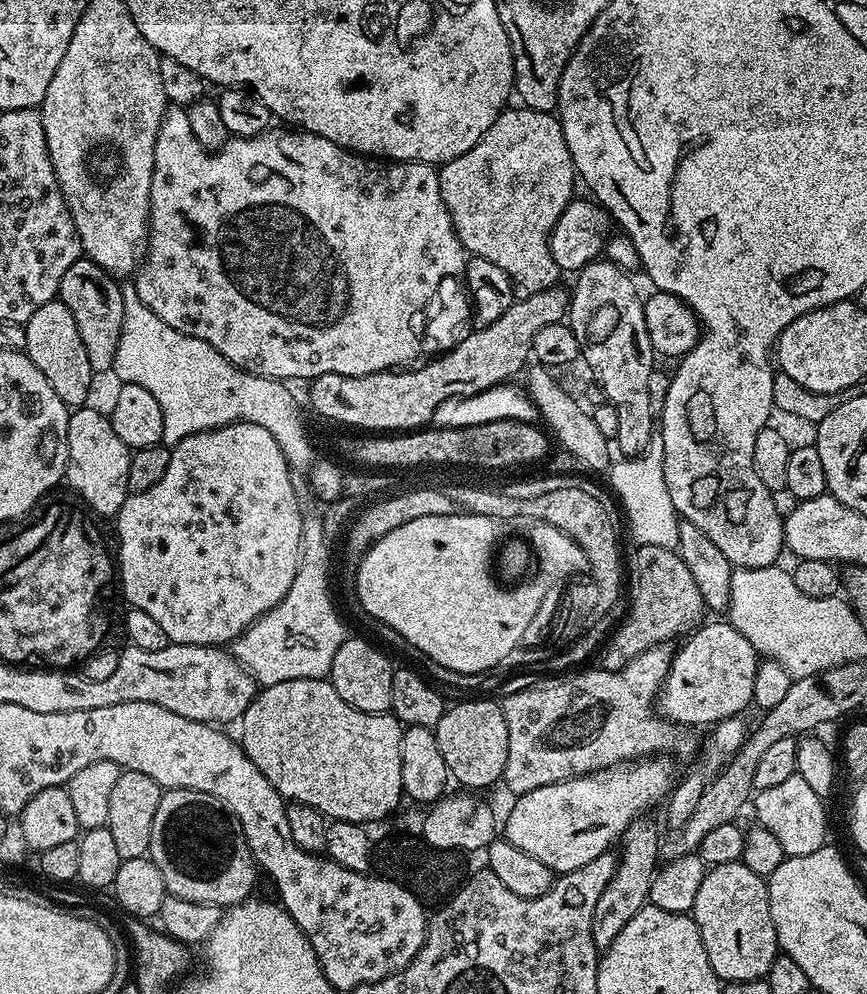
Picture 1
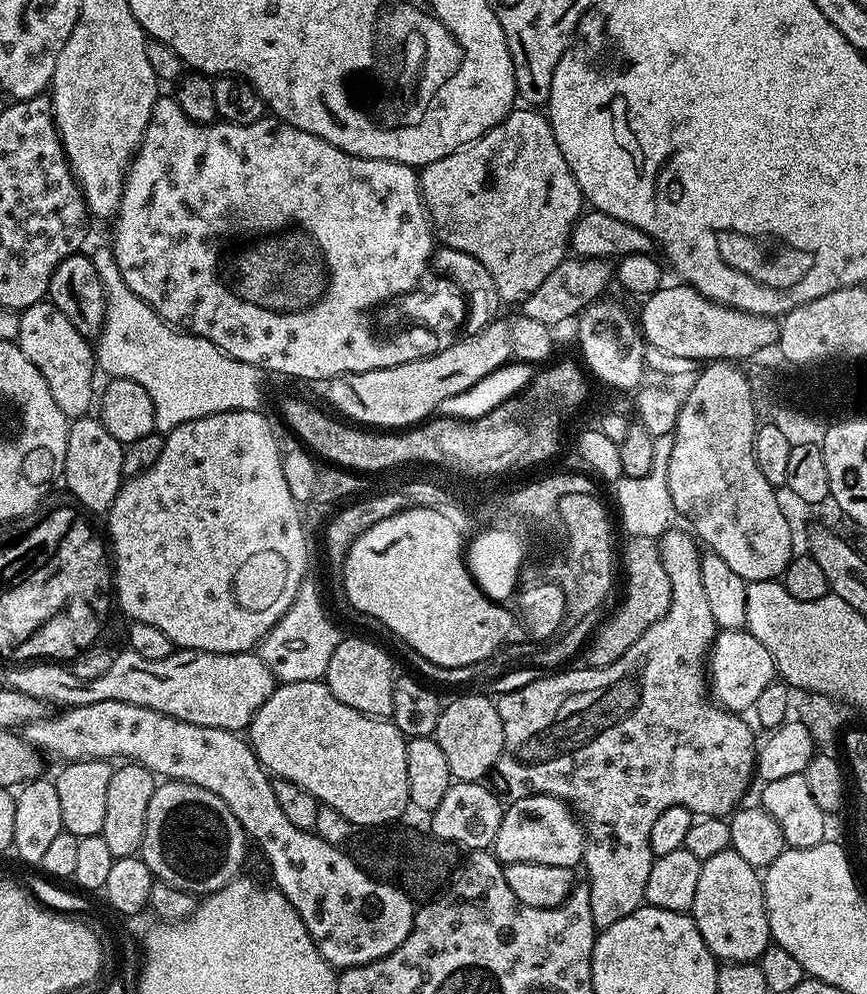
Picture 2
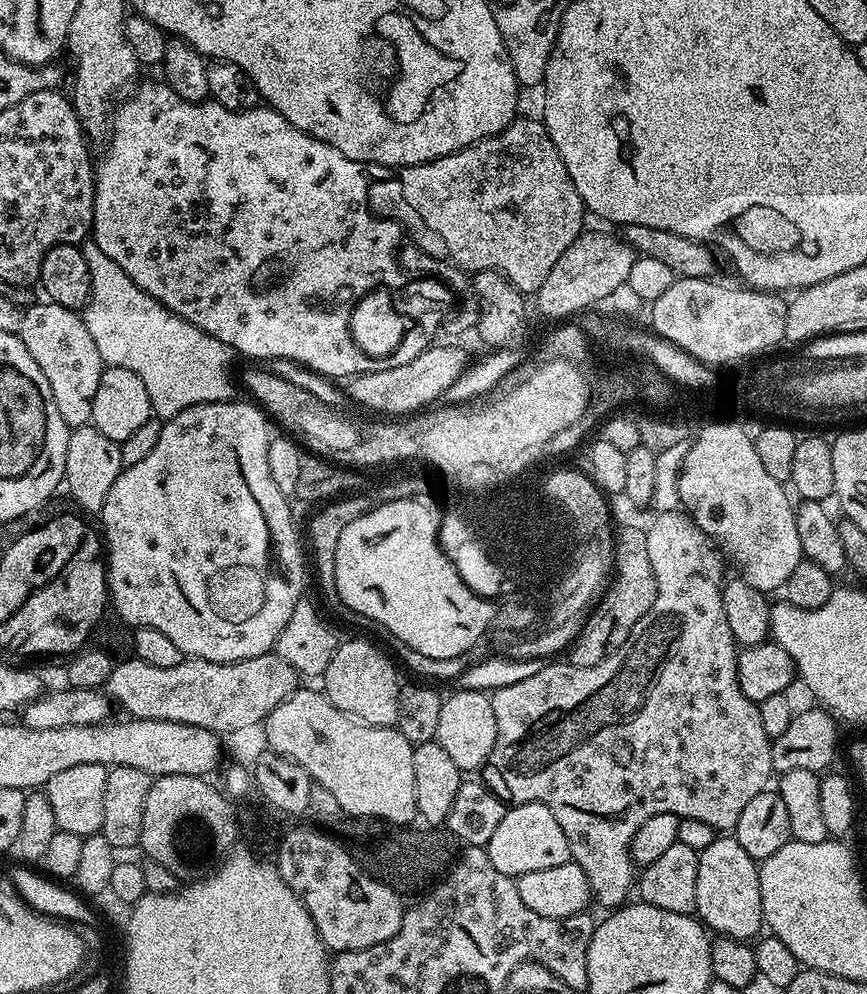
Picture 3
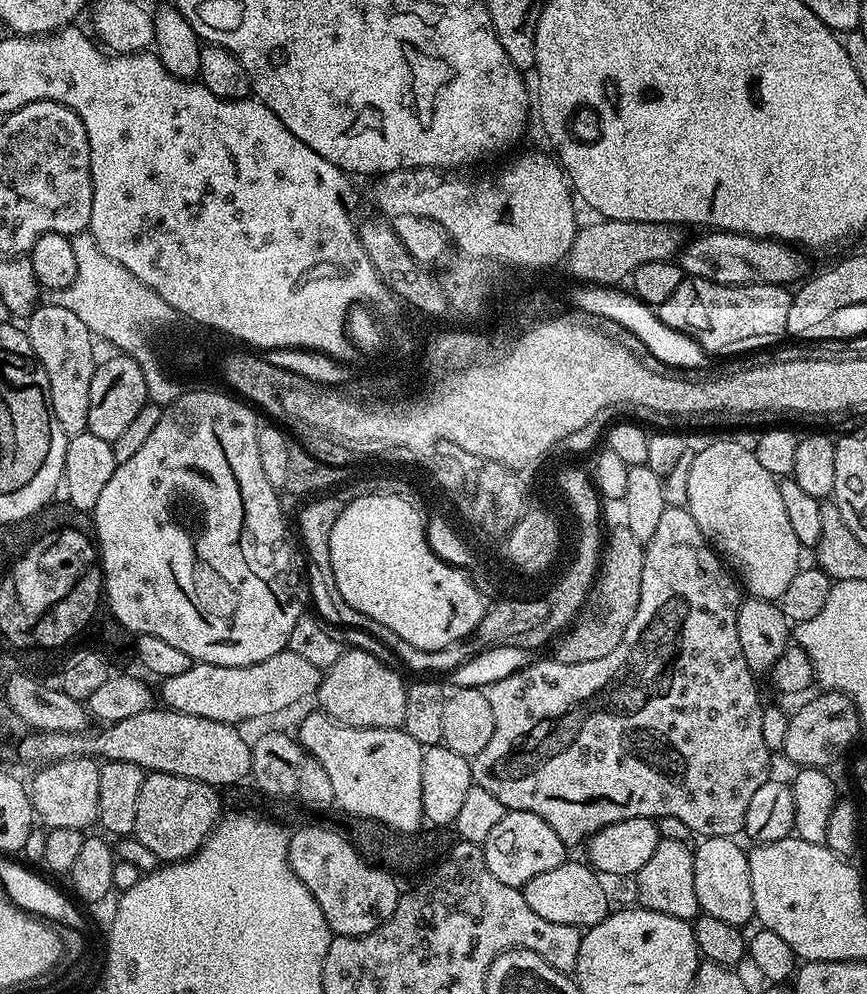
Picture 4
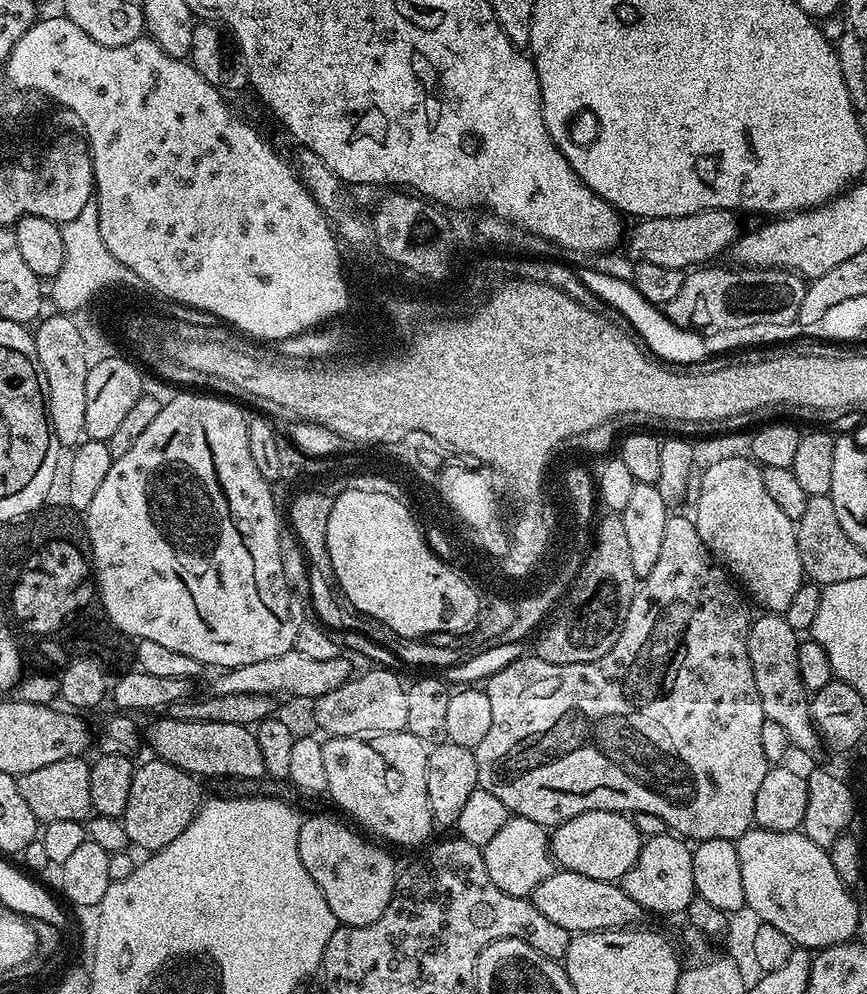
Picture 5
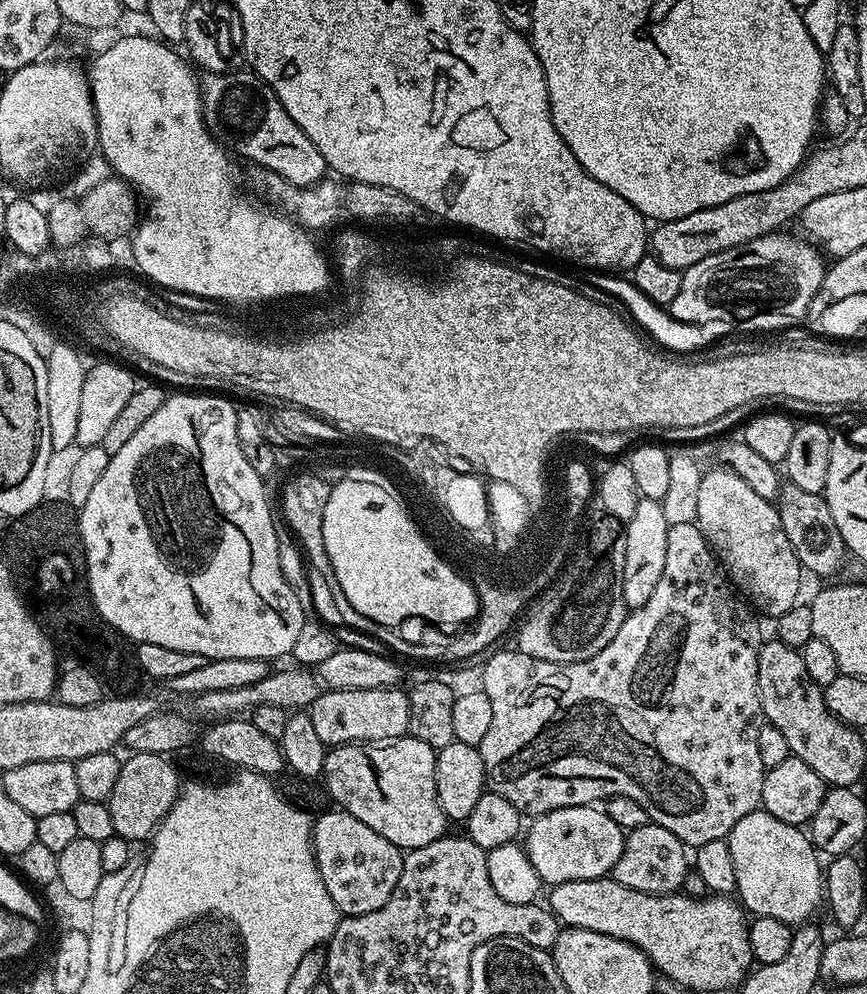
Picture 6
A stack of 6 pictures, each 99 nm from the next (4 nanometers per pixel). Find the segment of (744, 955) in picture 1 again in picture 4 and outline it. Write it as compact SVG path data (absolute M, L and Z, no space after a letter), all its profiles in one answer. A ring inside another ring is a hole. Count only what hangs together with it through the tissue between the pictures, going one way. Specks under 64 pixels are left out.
M710 836L699 841L700 845L695 845L692 857L694 858L694 894L698 894L698 902L700 903L700 911L703 915L713 916L719 922L735 924L737 926L744 926L744 923L749 919L750 921L755 917L754 910L754 890L750 887L750 862L748 861L748 852L745 849L740 849L736 845L737 841L730 836Z

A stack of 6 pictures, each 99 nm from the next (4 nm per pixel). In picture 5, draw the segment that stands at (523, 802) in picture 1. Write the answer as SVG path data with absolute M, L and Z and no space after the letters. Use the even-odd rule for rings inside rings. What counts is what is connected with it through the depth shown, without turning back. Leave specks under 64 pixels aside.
M512 816L490 842L482 845L486 871L494 886L511 896L531 897L532 891L541 882L546 882L554 871L552 845L549 829L543 828L538 822L530 822L530 818Z

